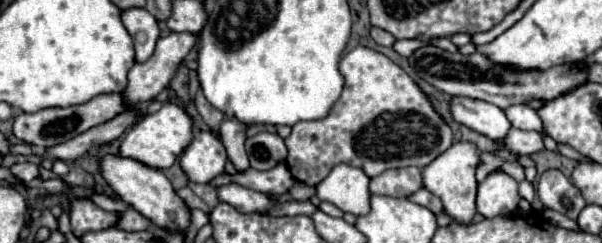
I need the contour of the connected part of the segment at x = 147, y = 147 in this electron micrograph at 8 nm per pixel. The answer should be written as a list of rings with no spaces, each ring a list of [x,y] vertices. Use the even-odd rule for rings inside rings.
[[[167,102],[167,104],[163,104],[163,108],[159,112],[147,114],[139,124],[135,124],[133,128],[129,128],[123,134],[119,154],[123,154],[123,158],[135,158],[137,162],[143,162],[145,166],[165,170],[187,148],[191,138],[193,138],[193,120],[191,120],[191,116],[181,106]]]

